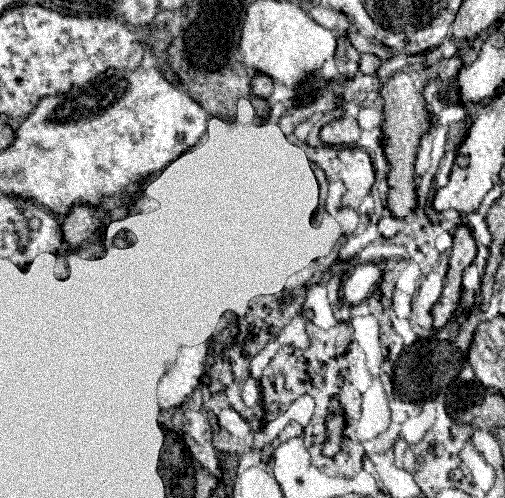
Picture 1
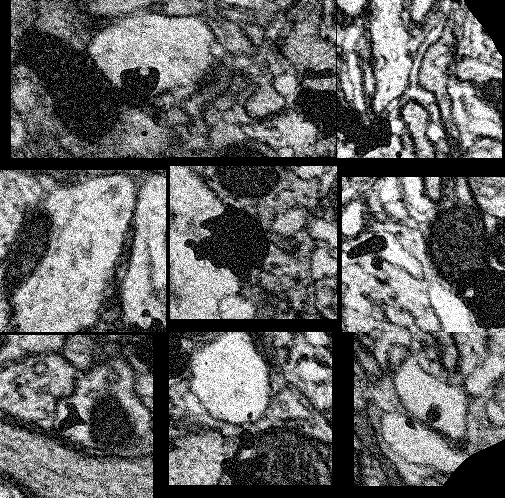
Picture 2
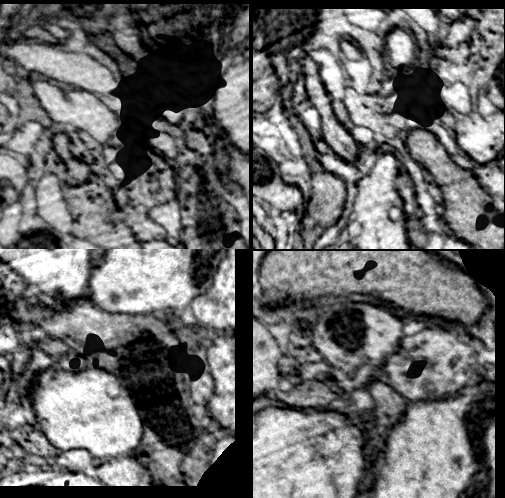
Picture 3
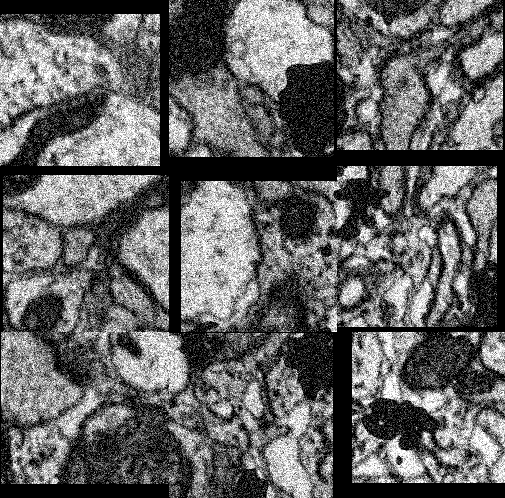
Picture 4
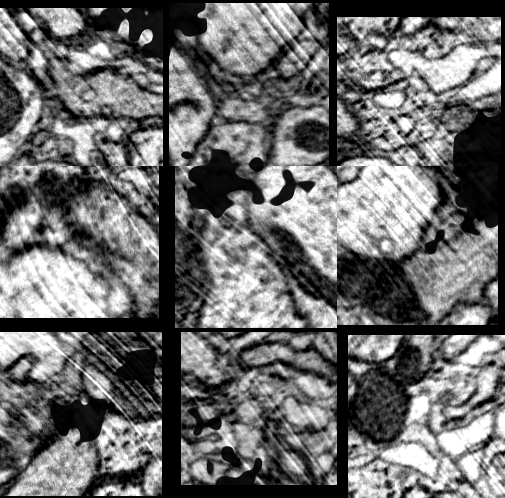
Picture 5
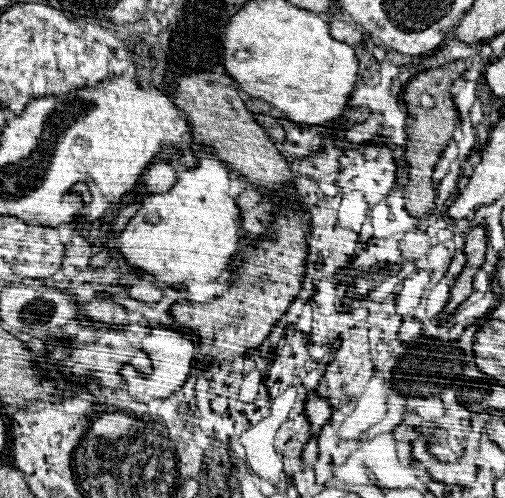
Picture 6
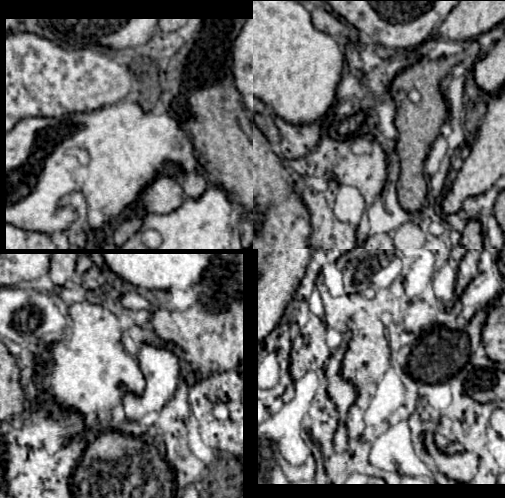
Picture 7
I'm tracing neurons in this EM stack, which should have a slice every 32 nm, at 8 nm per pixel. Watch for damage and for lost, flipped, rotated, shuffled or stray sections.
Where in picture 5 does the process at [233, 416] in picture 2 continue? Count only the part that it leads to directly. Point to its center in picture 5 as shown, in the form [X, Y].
[6, 336]

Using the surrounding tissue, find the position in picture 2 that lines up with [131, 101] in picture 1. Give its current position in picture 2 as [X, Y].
[62, 222]

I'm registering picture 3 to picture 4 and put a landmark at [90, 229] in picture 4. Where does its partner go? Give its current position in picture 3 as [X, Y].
[388, 418]

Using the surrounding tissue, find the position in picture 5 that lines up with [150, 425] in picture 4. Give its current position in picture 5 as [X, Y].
[101, 352]

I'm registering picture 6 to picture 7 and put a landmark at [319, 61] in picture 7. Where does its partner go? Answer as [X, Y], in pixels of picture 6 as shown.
[335, 70]

